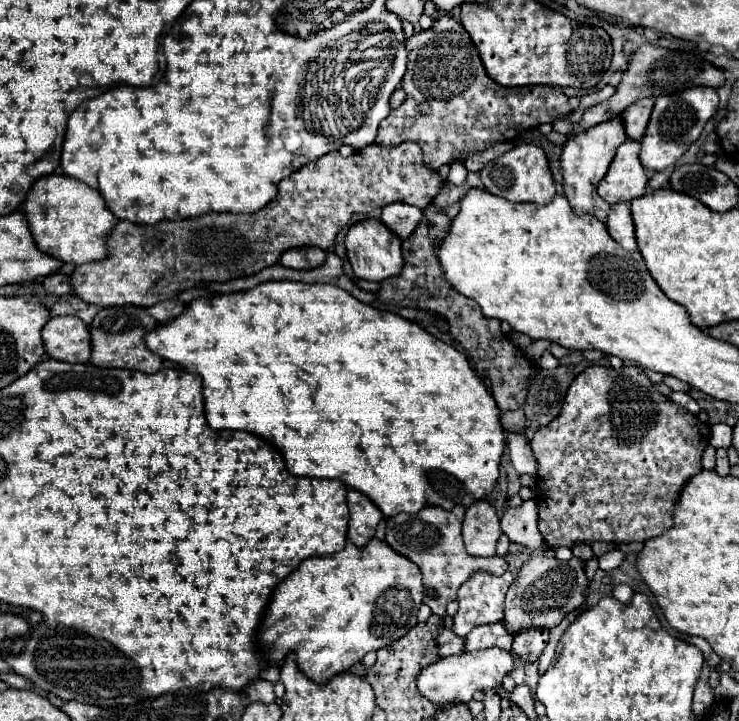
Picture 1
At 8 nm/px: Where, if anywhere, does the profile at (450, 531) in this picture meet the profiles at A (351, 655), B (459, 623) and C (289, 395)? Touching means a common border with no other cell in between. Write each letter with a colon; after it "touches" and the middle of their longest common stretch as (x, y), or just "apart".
A: touches (411, 562)
B: touches (474, 574)
C: touches (425, 507)

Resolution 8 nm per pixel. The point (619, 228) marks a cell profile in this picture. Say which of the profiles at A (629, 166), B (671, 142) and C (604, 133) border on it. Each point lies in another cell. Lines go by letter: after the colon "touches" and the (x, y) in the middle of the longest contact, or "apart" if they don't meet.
A: touches (620, 201)
B: apart
C: touches (607, 213)

